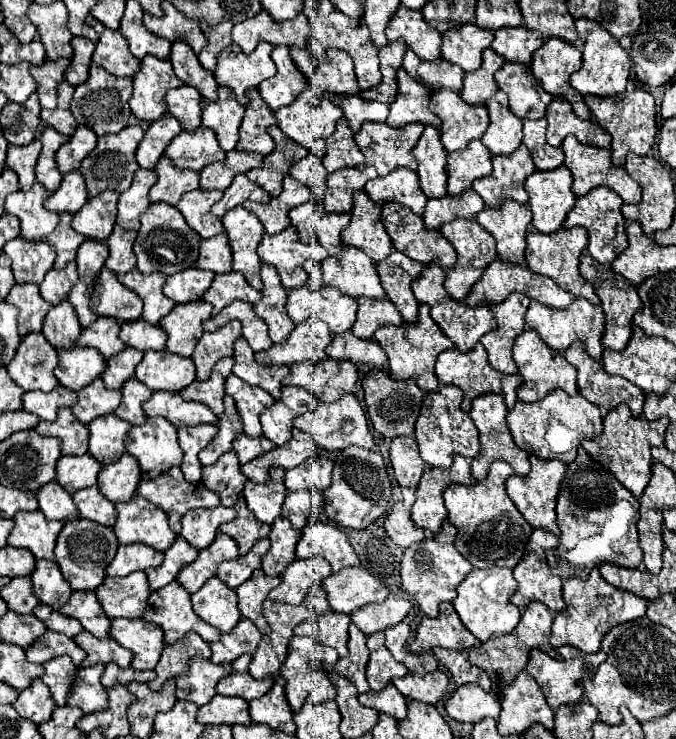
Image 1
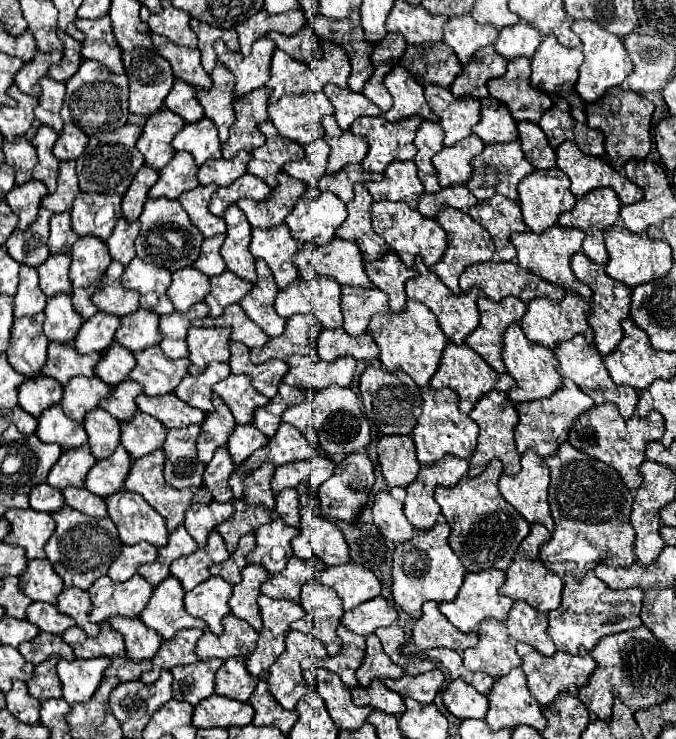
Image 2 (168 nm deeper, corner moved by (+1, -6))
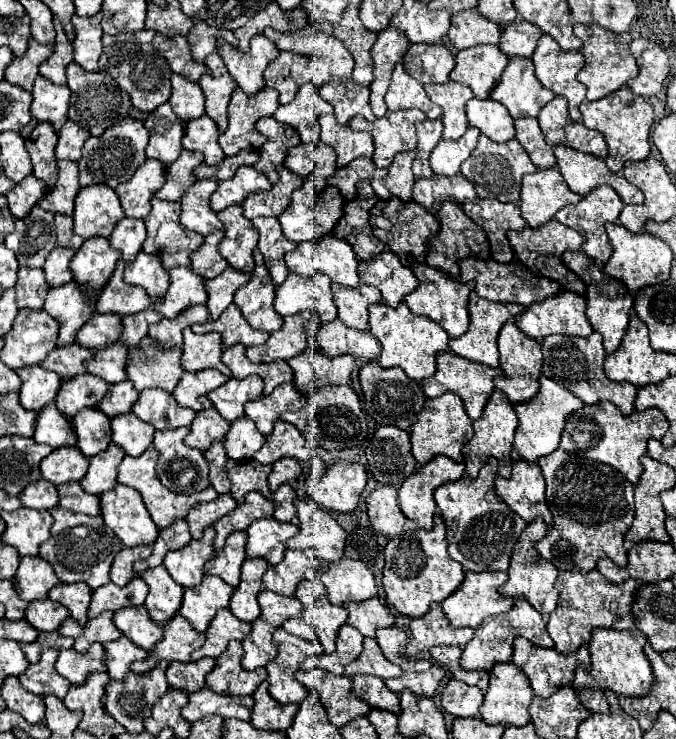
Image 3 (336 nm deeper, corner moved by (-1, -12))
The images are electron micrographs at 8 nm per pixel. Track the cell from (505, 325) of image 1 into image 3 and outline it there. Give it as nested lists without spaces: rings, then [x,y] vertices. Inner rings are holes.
[[[474,292],[468,296],[468,314],[470,314],[470,328],[458,336],[450,340],[450,350],[462,358],[468,358],[472,362],[480,362],[480,364],[488,364],[492,368],[498,368],[498,332],[502,328],[502,324],[506,324],[508,320],[514,320],[516,314],[520,314],[524,310],[522,304],[502,304],[502,302],[488,302],[480,296],[476,296]]]

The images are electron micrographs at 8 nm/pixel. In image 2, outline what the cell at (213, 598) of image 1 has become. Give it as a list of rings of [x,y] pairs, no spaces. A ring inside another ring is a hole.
[[[210,576],[206,582],[186,592],[184,604],[192,616],[204,620],[210,626],[210,632],[222,634],[224,630],[222,620],[226,614],[230,614],[230,606],[228,606],[230,594],[232,594],[232,586],[226,580],[218,576]]]

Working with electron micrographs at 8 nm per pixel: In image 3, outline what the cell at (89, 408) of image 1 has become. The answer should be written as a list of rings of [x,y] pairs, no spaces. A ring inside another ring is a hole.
[[[84,372],[80,376],[74,376],[72,380],[64,380],[54,402],[64,416],[72,418],[78,410],[96,406],[106,390],[108,384],[104,380]]]

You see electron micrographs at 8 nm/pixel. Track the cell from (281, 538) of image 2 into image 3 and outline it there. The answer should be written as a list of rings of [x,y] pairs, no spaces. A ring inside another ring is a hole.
[[[260,518],[248,526],[246,556],[262,556],[276,566],[286,550],[286,542],[296,536],[298,526],[292,522],[278,522],[276,518]]]

